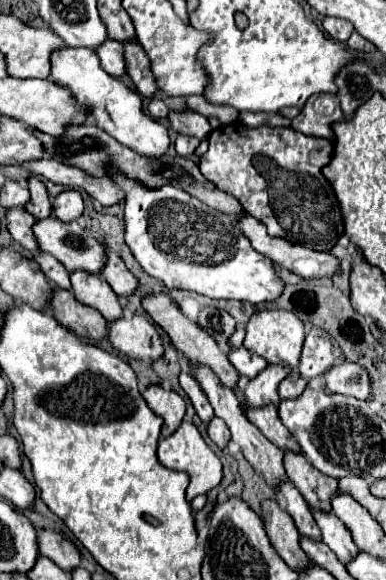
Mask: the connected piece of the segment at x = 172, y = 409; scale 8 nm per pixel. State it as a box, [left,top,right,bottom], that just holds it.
[143,385,187,437]

